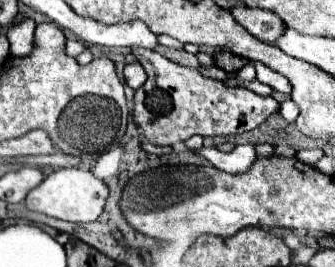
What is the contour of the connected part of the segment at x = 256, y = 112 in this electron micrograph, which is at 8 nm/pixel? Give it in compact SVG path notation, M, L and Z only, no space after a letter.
M133 49L133 53L147 73L147 81L135 91L133 119L143 137L155 145L177 145L193 135L215 137L245 133L279 109L273 97L261 97L243 87L227 87L217 79L203 77L199 69L171 63L157 51Z

